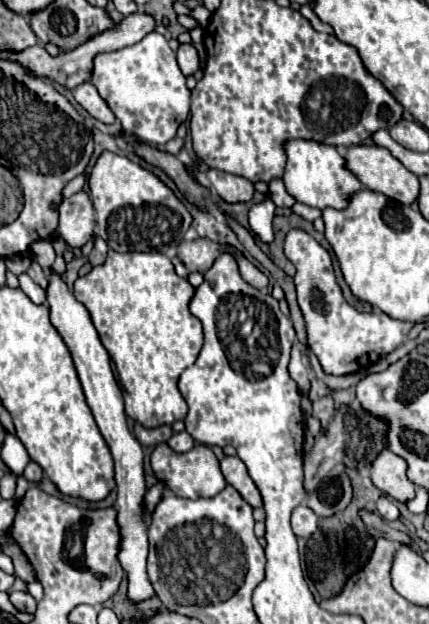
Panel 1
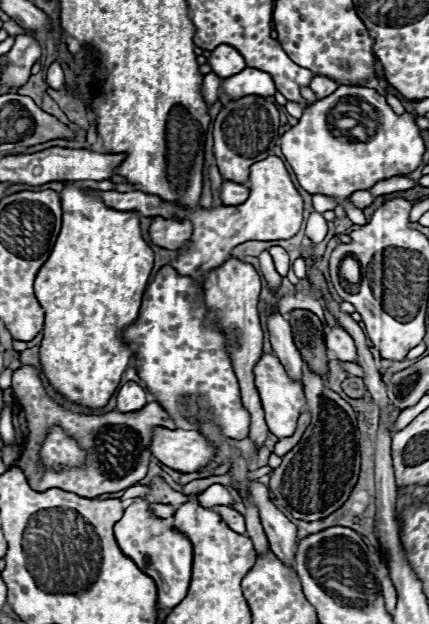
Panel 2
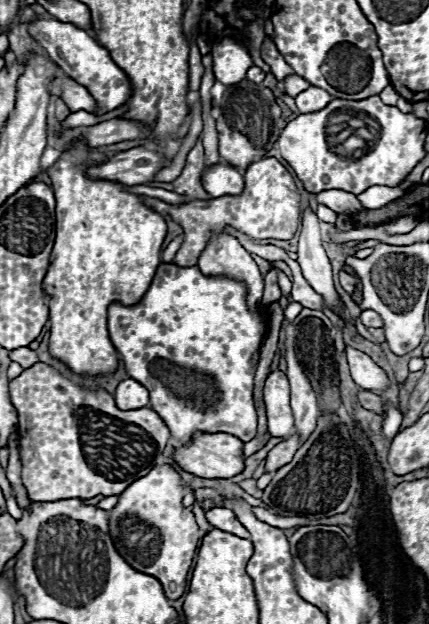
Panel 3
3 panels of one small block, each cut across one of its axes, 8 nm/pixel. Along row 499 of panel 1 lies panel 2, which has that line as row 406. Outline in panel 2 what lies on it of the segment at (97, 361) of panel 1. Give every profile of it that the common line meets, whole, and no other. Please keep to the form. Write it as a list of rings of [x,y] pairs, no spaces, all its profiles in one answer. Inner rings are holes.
[[[126,382],[118,390],[118,410],[120,412],[134,412],[144,408],[146,404],[146,392],[136,382]]]

